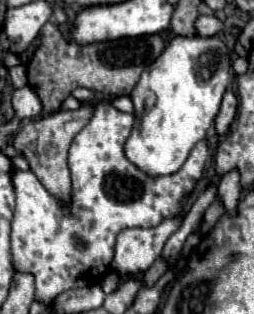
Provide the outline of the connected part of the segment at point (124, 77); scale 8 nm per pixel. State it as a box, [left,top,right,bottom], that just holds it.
[27,21,165,115]

